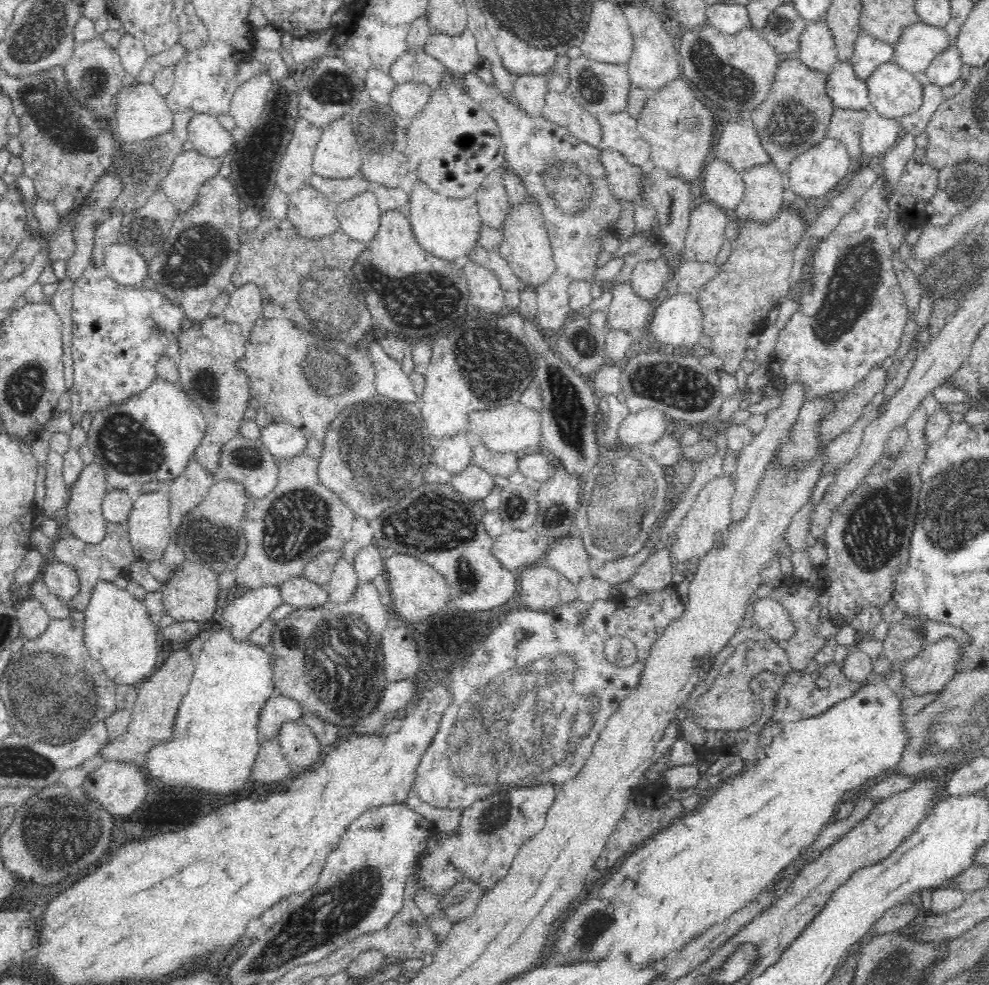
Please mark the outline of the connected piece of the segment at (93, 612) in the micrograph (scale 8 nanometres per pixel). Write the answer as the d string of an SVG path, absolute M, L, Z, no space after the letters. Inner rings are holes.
M98 582L90 596L90 604L83 612L85 645L91 658L102 666L108 679L117 685L136 686L153 672L160 658L161 634L144 604L136 602L126 590L120 590L110 582Z

